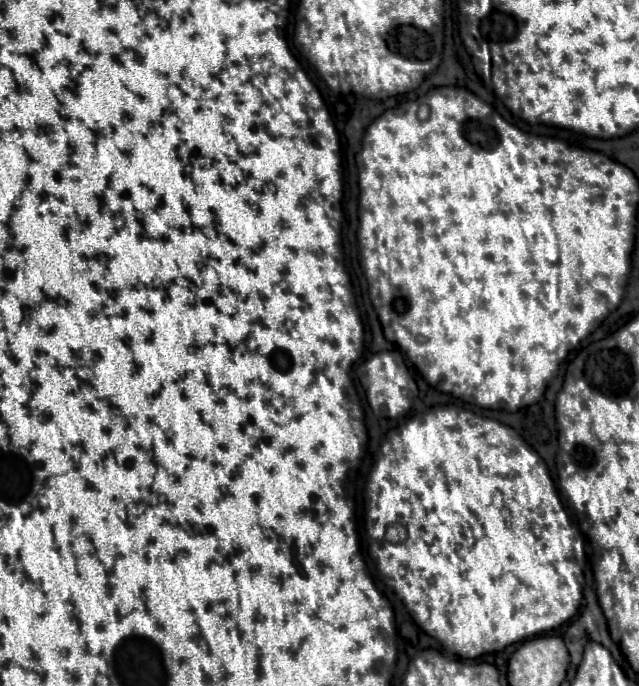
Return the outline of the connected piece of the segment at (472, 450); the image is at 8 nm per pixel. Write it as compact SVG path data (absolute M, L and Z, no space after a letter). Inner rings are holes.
M454 405L435 406L423 414L414 415L399 429L388 432L382 444L380 458L376 462L376 468L370 476L370 482L366 486L368 496L368 512L366 512L366 534L368 534L368 552L374 558L378 570L386 578L386 584L400 596L400 600L406 604L410 616L414 622L432 638L440 640L452 654L460 658L478 658L486 652L502 650L508 644L532 638L536 634L548 632L558 628L560 624L568 622L578 614L582 604L582 586L584 575L582 566L575 560L574 553L574 526L562 508L560 496L548 476L544 460L538 456L536 450L532 450L512 428L490 420L480 418L474 412ZM390 524L400 524L406 528L406 540L404 542L388 542L386 540L386 528Z

